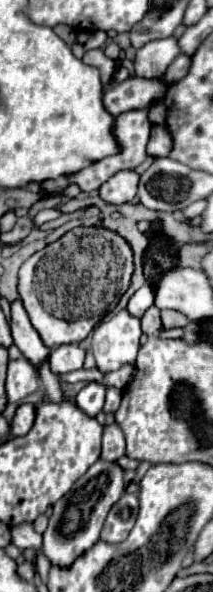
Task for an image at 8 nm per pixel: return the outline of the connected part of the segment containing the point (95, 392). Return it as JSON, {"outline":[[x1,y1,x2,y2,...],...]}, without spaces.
{"outline":[[91,381,87,383,75,397,75,403,79,409,83,409,87,415,95,417,101,409,103,409,103,403,105,403,105,387,97,381]]}

